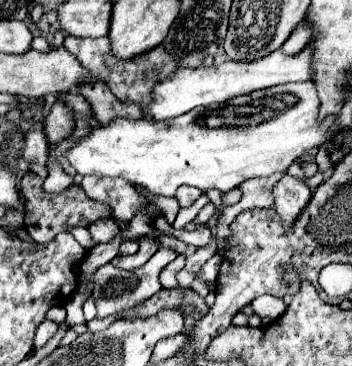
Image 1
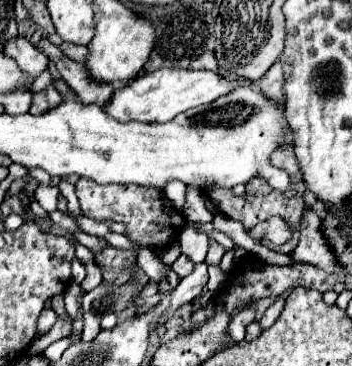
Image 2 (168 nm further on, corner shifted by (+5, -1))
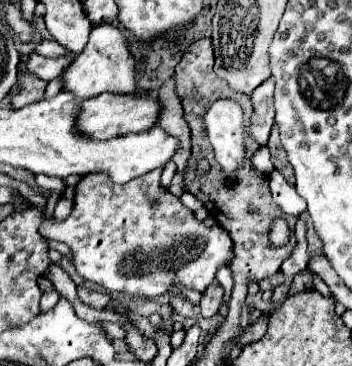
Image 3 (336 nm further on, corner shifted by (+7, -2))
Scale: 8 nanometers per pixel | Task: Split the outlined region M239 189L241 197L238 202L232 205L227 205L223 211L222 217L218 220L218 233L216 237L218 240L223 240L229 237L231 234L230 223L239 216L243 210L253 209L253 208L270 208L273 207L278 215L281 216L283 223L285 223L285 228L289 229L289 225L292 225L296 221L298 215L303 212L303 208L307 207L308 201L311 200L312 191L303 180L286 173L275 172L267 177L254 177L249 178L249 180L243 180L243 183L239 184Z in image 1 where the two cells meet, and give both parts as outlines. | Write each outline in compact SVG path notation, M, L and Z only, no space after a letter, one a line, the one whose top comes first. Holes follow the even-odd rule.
M275 172L267 177L254 177L249 180L243 180L239 184L241 197L238 202L227 205L223 211L222 217L218 220L218 240L223 240L231 234L230 223L239 216L243 210L253 208L270 208L273 207L273 187L280 180L283 173Z
M283 173L273 187L273 197L273 208L281 216L285 228L289 229L289 225L292 225L303 212L303 208L307 207L312 191L297 176Z

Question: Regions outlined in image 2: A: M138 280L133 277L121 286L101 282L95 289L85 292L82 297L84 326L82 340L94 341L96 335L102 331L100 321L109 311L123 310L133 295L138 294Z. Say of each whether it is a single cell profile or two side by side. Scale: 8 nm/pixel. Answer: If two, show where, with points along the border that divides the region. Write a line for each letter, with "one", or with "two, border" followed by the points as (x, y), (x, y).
A: one

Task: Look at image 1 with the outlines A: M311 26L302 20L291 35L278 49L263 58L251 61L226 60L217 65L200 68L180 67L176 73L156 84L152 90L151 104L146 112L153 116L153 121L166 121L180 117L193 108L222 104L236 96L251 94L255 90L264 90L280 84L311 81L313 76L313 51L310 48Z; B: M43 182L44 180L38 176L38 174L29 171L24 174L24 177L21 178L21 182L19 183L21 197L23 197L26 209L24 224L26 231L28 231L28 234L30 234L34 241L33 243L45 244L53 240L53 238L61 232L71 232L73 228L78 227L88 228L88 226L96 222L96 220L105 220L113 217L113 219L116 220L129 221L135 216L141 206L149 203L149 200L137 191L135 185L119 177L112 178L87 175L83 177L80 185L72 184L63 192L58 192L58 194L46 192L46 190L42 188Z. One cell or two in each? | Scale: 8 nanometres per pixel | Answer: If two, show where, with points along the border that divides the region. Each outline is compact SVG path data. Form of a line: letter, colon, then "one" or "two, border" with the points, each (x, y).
A: two, border (309, 46), (304, 46), (295, 54), (285, 53), (281, 48)
B: two, border (80, 185), (90, 197), (106, 203), (112, 209), (113, 216)

